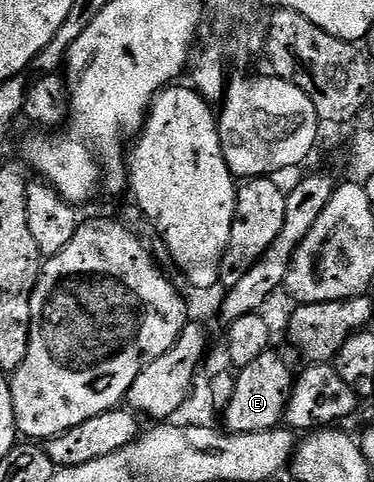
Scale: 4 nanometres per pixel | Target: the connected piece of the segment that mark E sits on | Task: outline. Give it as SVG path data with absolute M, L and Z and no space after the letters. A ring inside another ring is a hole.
M275 349L262 352L256 361L250 361L250 365L235 372L233 396L230 397L228 407L222 412L225 423L223 426L234 435L279 428L293 382L294 371L288 368L287 361Z

